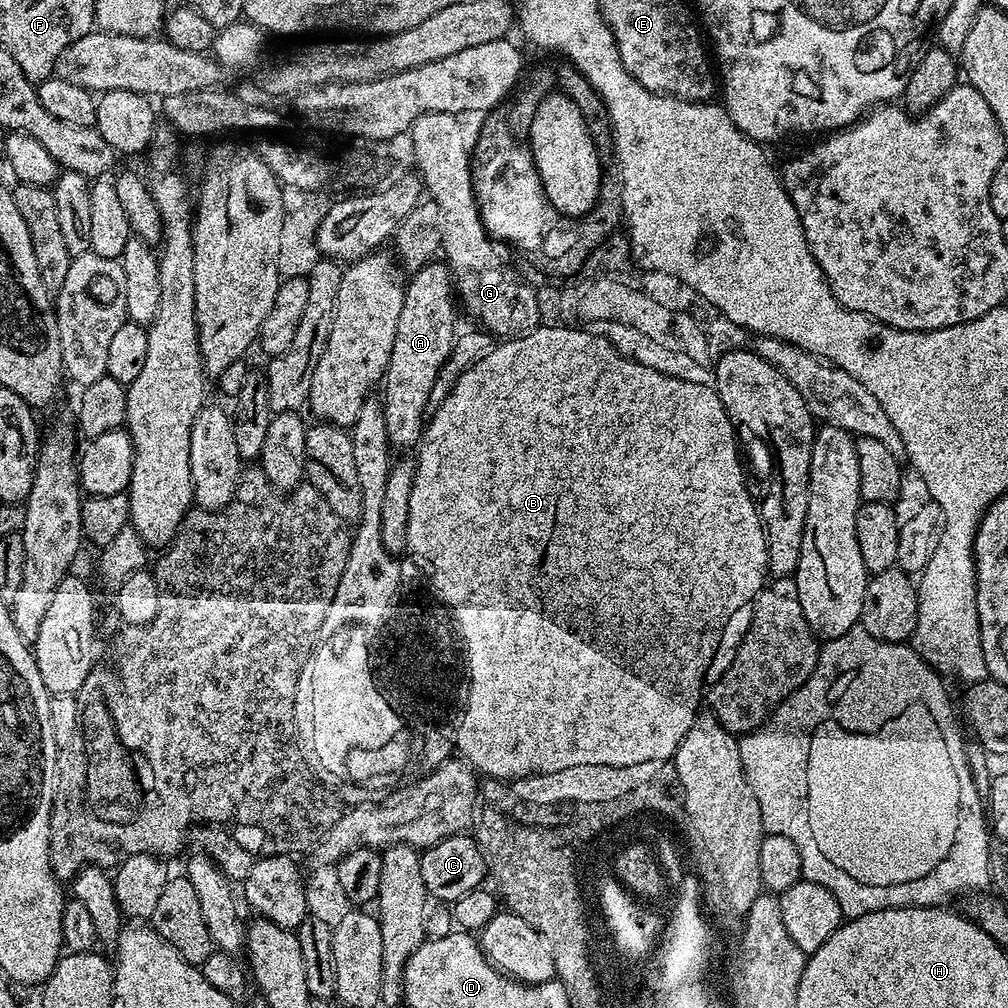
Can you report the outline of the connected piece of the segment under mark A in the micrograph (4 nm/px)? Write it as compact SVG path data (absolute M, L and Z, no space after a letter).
M433 262L430 264L424 264L417 270L417 272L411 273L410 279L412 280L403 289L404 301L402 302L402 314L398 314L398 334L394 334L394 350L390 350L390 362L388 363L388 369L384 372L384 379L382 381L382 389L384 388L384 396L382 395L382 403L384 406L384 417L386 418L386 434L388 435L389 441L397 449L408 448L411 446L419 445L422 439L422 433L426 428L426 415L424 416L424 411L429 408L433 403L432 391L435 393L437 391L440 382L440 371L444 368L444 363L452 356L452 347L456 345L456 337L458 335L458 327L456 328L456 308L458 312L458 304L454 299L454 277L447 265L444 262Z

